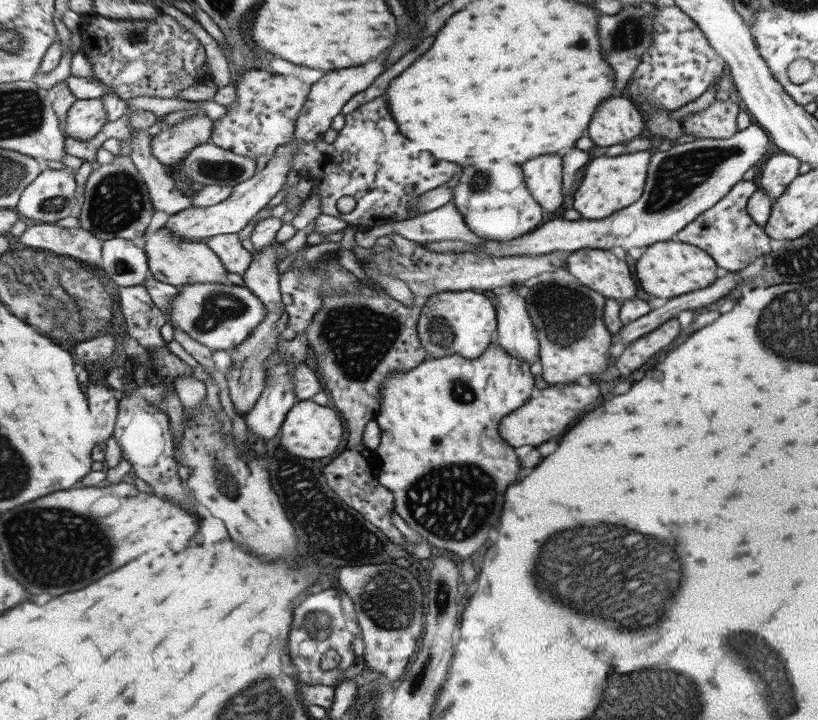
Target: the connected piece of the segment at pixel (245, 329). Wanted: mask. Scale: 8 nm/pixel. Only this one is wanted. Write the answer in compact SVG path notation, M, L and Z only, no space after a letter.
M189 283L180 286L180 293L170 307L170 324L187 331L197 342L213 351L233 351L247 340L264 320L268 308L261 299L243 285L227 283Z

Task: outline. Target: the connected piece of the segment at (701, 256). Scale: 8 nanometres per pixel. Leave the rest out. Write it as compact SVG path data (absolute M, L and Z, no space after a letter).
M677 240L657 242L649 246L641 260L637 262L637 278L641 286L655 298L673 298L691 290L709 286L715 280L715 264L699 247L683 244Z

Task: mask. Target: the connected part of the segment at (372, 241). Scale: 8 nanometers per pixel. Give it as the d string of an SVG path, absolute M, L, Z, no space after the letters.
M453 198L435 210L420 214L417 218L411 218L403 222L387 223L383 226L373 227L369 230L361 229L356 234L356 241L358 242L358 245L363 248L373 248L381 236L387 236L388 234L393 234L393 232L400 234L403 238L421 244L427 242L441 242L441 240L460 240L473 245L478 245L486 241L485 238L477 236L477 234L469 228L463 213L457 208Z

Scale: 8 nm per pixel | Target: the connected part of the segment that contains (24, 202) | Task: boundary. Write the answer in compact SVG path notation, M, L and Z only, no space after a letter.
M47 168L23 191L15 210L36 222L55 223L76 215L80 208L75 172Z

